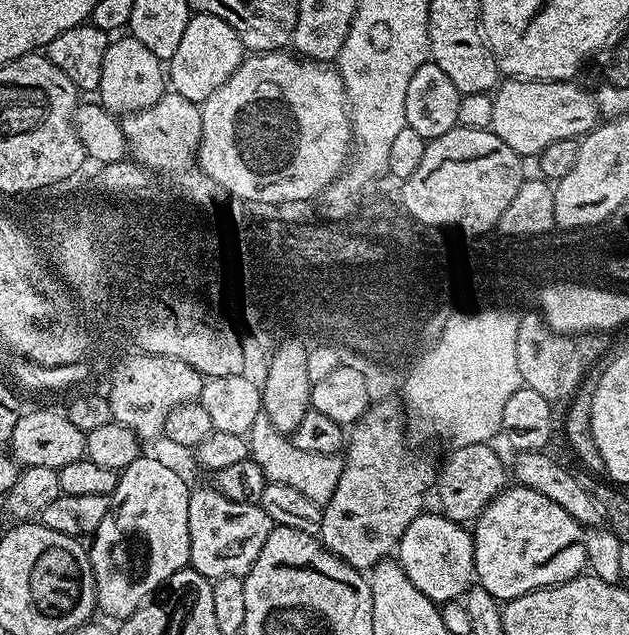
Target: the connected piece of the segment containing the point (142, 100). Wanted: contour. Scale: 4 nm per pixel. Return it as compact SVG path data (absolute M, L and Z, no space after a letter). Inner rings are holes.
M119 35L108 44L105 63L101 63L101 83L97 90L98 100L104 109L116 115L136 113L162 97L165 92L165 65L137 39ZM124 36L124 37L123 37ZM116 40L116 41L115 41ZM164 85L164 86L163 86Z

